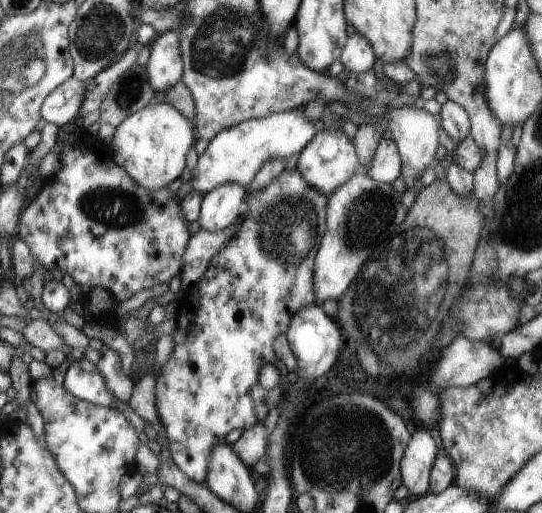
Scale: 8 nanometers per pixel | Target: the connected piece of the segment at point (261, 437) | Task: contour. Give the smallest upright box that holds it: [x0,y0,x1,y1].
[231,423,267,467]

